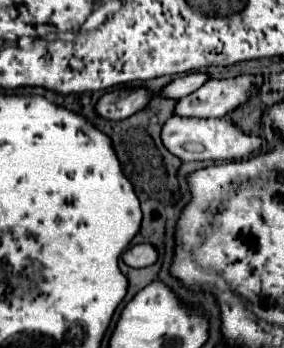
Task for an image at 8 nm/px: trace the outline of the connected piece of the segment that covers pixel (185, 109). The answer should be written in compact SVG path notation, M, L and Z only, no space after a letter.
M237 76L229 80L207 80L199 90L181 98L173 116L223 118L257 92L259 76Z

